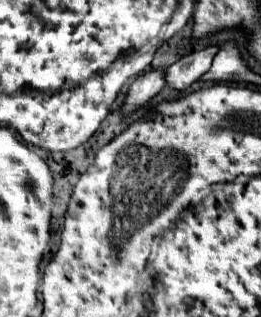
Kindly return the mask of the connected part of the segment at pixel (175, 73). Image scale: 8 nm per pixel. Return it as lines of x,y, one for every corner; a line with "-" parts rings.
210,45
178,59
166,71
166,85
174,87
176,91
186,91
194,81
198,81
210,69
212,59
218,51
220,51
218,45

